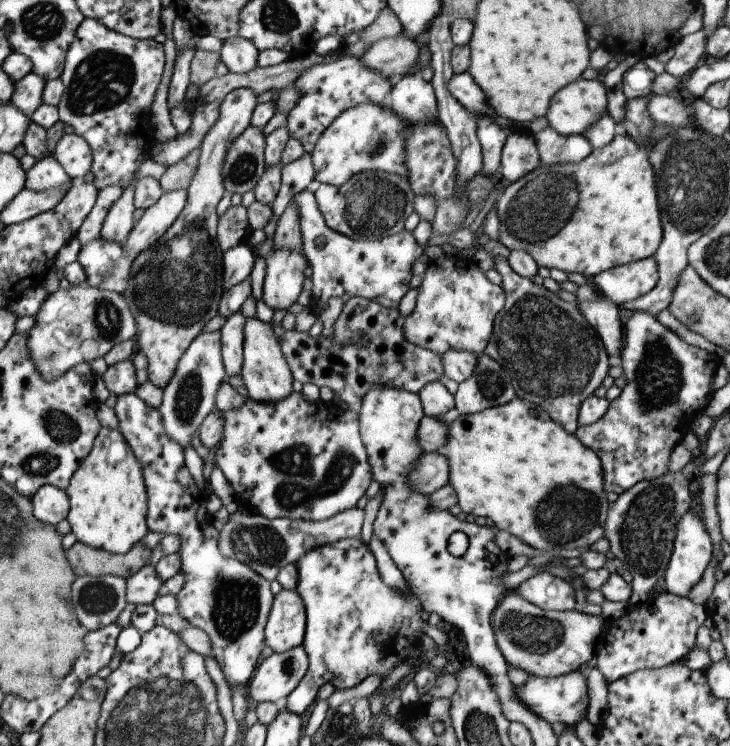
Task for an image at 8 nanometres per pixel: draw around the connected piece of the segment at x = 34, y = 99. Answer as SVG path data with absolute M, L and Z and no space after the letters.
M28 73L21 80L14 82L13 94L11 94L9 103L15 106L21 114L25 114L25 117L30 118L37 106L42 104L41 92L43 92L44 85L43 78Z

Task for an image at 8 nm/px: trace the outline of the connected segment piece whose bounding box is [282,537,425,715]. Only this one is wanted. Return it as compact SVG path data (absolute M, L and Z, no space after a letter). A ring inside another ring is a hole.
M359 537L315 546L307 554L297 558L295 568L297 568L295 592L303 604L305 614L304 638L300 646L305 650L308 666L303 678L282 701L287 712L295 715L305 712L324 684L329 683L336 690L347 690L357 686L370 674L377 674L384 679L393 668L410 658L413 663L408 677L411 677L413 671L425 663L425 657L415 652L415 644L418 644L421 636L421 621L425 617L419 600L411 594L409 586L405 586L405 592L401 592L399 588L389 588L379 578L372 552Z

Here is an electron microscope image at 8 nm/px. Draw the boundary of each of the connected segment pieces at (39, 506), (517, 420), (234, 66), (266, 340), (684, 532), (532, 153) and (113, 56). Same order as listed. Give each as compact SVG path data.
M41 486L30 497L33 517L42 524L55 526L66 519L69 502L65 491L55 486Z
M515 398L506 404L487 408L471 415L458 414L453 421L446 424L445 428L447 428L447 442L440 448L440 452L447 460L447 484L455 492L457 505L461 512L464 512L469 519L478 516L485 519L490 518L495 528L502 529L515 538L519 538L523 544L527 544L529 548L533 548L539 553L549 552L553 548L555 550L561 550L561 548L563 550L588 550L595 540L603 537L603 520L605 520L609 504L603 490L599 458L589 448L583 448L573 434L565 432L559 424L552 422L551 418L539 406Z
M236 35L221 39L221 48L217 54L229 72L244 74L255 68L259 51L251 42Z
M256 317L245 320L240 378L247 392L246 398L251 402L277 404L279 400L285 400L292 392L293 380L285 358L279 350L278 340L270 324L264 324Z
M700 509L683 512L675 524L673 549L663 574L665 592L679 597L687 597L688 591L701 580L713 548L704 528Z
M508 131L500 151L498 177L502 183L513 183L539 167L532 134Z
M84 19L77 26L71 44L65 52L63 71L59 76L63 84L63 94L56 108L58 121L69 125L75 135L87 142L91 152L92 183L97 190L105 186L127 188L145 156L156 144L150 110L161 82L163 66L163 46L153 39L135 40L108 30L103 24L92 19Z

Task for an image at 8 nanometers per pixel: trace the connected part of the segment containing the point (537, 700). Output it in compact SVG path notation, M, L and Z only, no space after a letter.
M579 671L569 672L557 678L527 676L527 680L523 680L523 684L513 690L517 702L521 702L537 718L545 720L549 725L559 722L559 724L574 726L578 721L586 718L588 699L585 678L586 676L581 675Z

